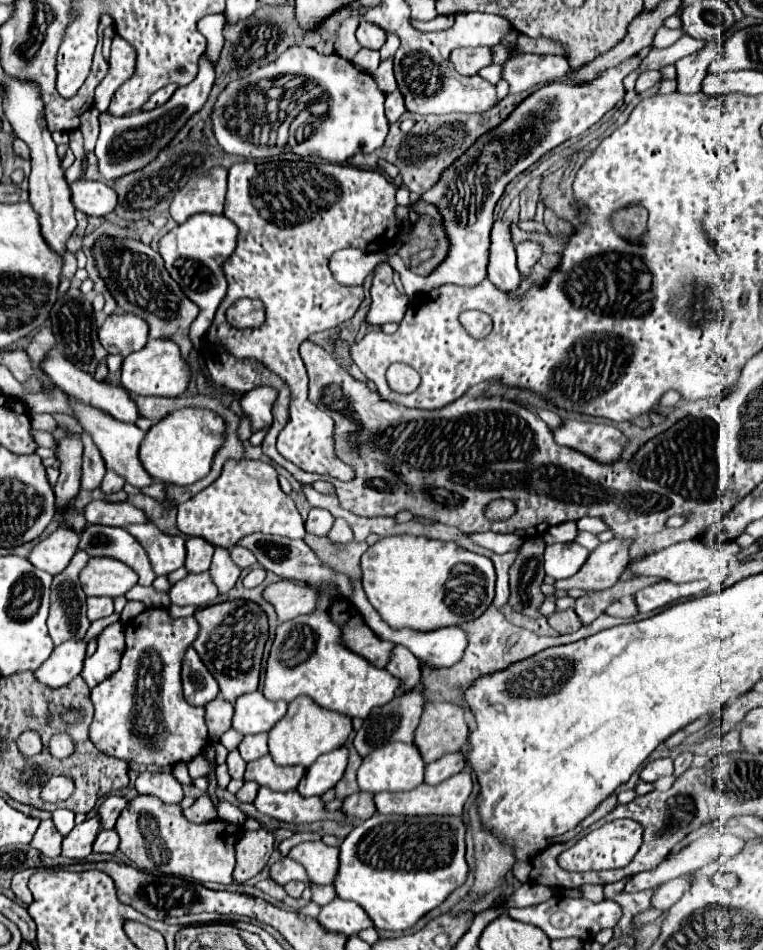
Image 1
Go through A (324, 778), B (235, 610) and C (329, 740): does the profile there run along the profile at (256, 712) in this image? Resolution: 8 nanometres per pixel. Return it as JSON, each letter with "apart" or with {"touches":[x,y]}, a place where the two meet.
{"A":"apart","B":{"touches":[245,693]},"C":{"touches":[281,718]}}

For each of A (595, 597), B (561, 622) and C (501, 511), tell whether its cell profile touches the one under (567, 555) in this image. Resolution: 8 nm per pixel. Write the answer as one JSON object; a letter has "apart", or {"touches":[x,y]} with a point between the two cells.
{"A":"apart","B":"apart","C":"apart"}

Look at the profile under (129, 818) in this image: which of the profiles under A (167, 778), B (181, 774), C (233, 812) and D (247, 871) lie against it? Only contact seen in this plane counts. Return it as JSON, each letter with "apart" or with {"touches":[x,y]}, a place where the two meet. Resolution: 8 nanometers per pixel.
{"A":{"touches":[159,798]},"B":"apart","C":{"touches":[229,821]},"D":{"touches":[235,857]}}

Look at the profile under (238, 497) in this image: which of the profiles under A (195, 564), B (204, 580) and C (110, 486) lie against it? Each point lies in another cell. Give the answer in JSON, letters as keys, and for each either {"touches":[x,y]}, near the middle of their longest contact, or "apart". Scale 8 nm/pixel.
{"A":{"touches":[203,539]},"B":"apart","C":"apart"}

